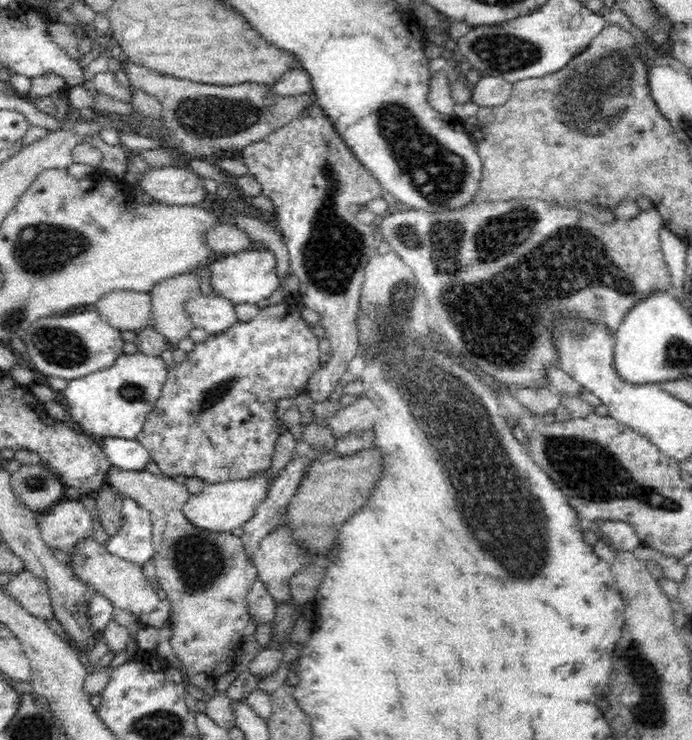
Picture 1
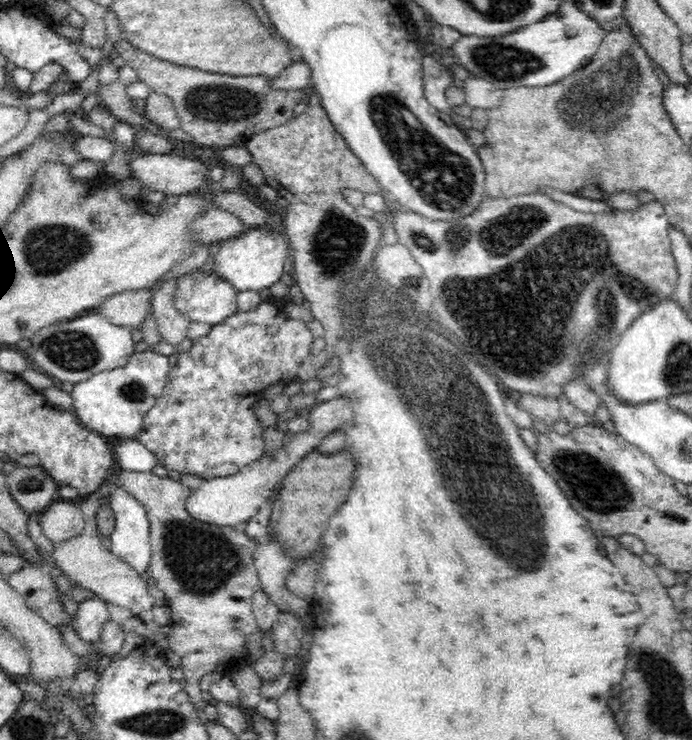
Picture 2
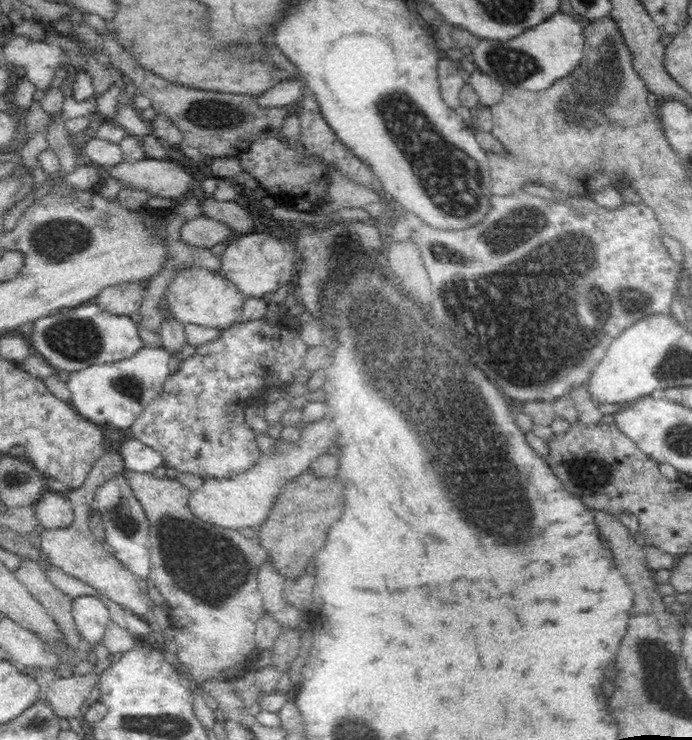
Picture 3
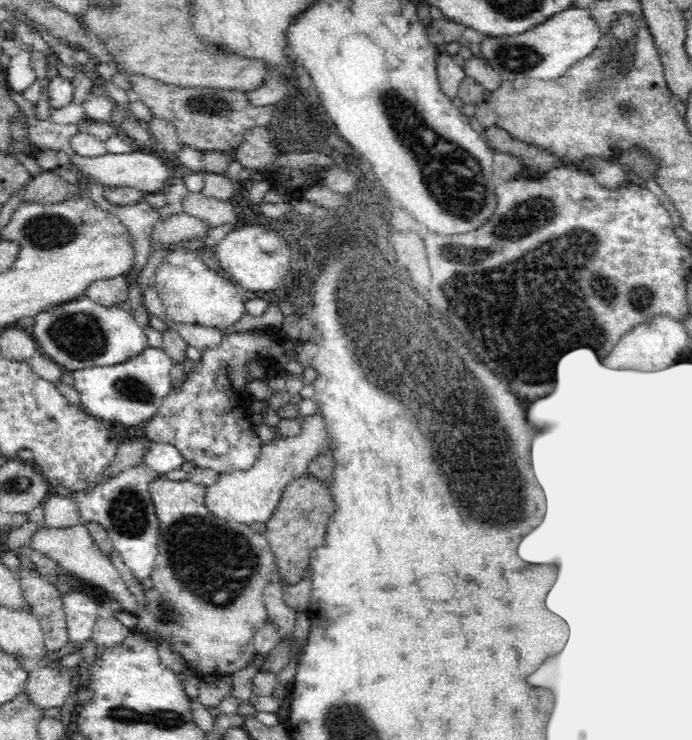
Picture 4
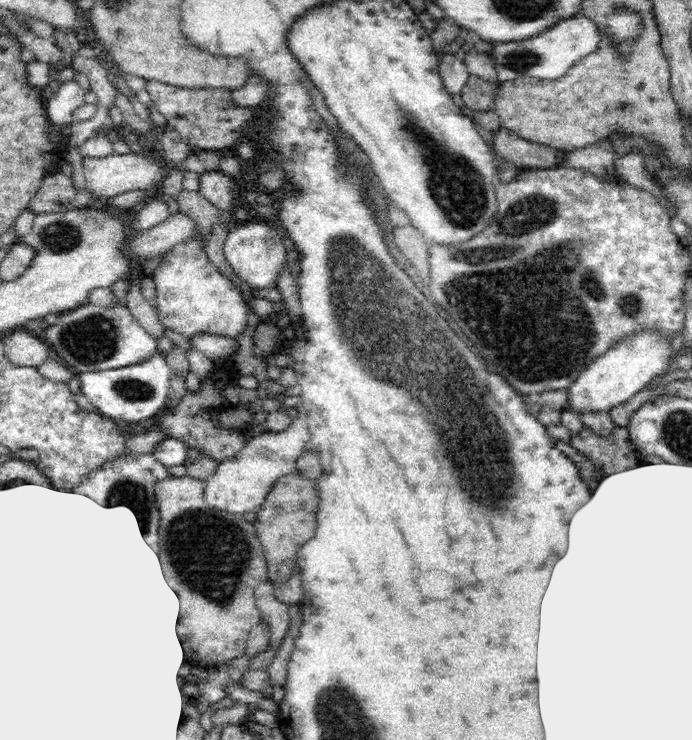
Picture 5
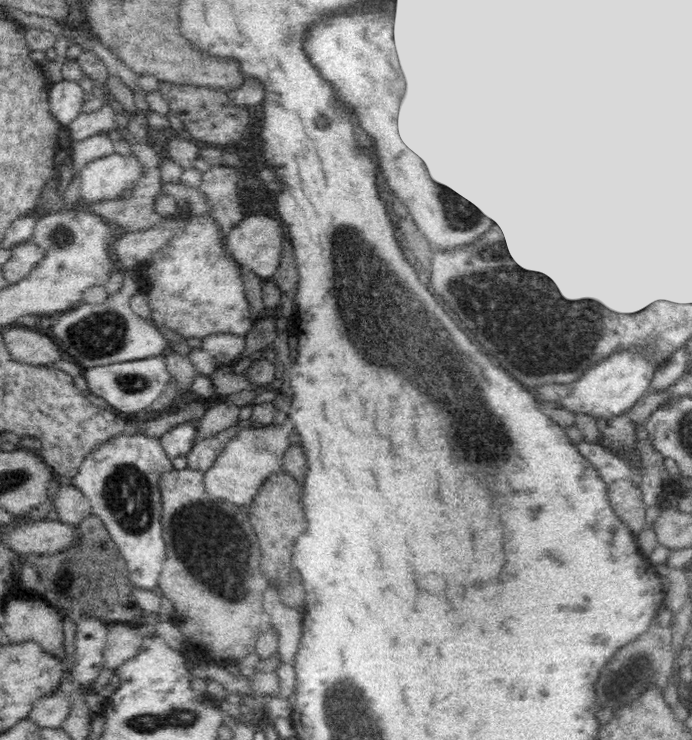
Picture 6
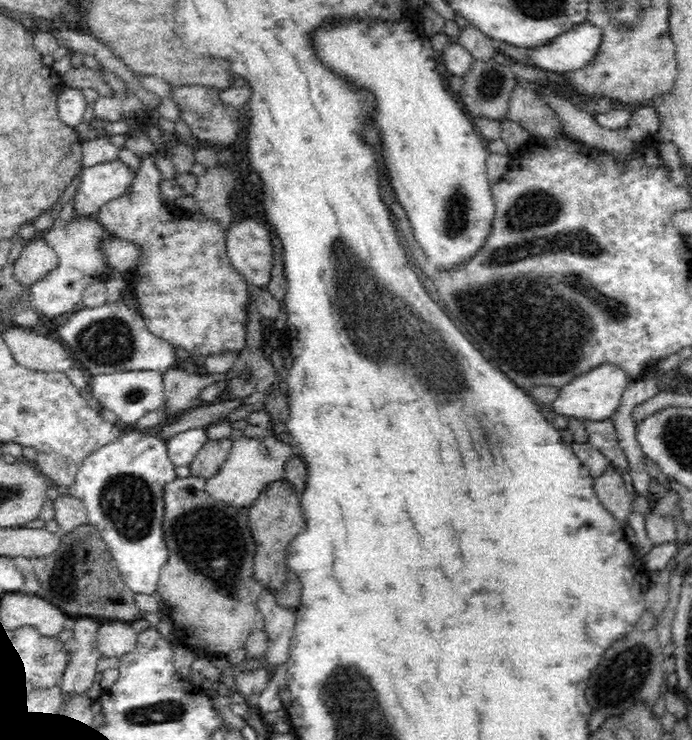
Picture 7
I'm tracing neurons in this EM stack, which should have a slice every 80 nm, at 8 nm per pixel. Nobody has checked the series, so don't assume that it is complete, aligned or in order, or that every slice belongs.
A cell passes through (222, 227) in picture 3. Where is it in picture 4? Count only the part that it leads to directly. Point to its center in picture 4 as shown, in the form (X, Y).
(183, 227)

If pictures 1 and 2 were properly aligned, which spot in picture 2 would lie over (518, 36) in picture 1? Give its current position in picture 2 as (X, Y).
(510, 44)

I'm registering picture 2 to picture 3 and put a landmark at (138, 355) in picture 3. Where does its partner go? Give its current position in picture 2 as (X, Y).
(140, 359)

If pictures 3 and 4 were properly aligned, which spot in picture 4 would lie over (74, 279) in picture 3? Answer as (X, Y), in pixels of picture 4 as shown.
(64, 274)

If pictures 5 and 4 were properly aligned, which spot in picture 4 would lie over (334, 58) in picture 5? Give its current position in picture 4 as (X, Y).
(340, 60)

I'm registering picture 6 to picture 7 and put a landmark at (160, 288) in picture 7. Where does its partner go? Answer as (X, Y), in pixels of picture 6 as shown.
(159, 281)

